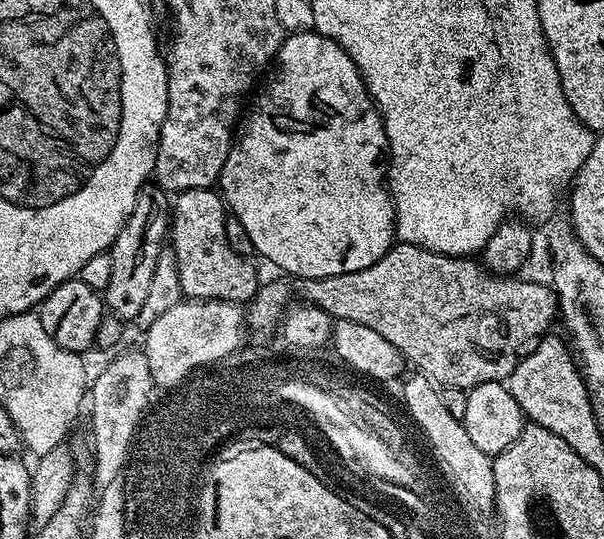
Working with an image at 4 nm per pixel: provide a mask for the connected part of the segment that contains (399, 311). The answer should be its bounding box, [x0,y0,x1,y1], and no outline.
[294,241,559,391]

